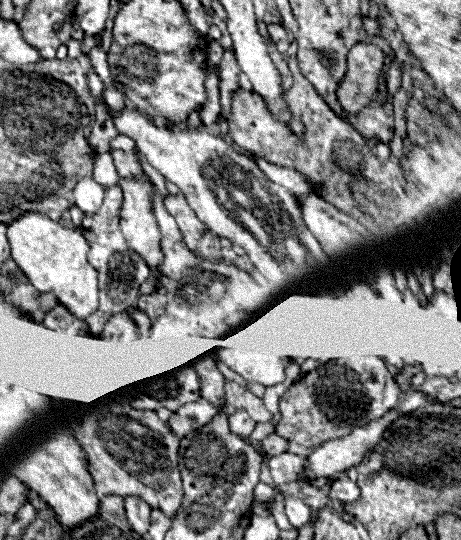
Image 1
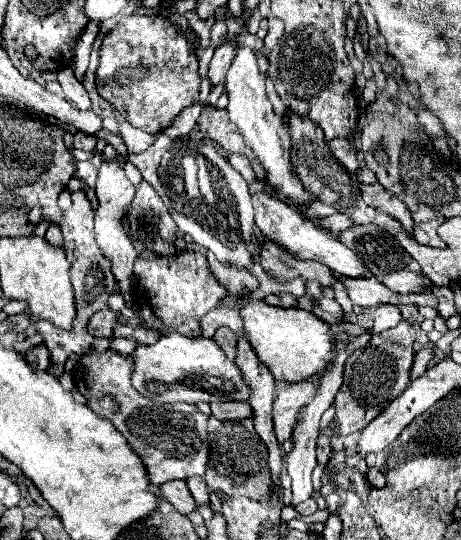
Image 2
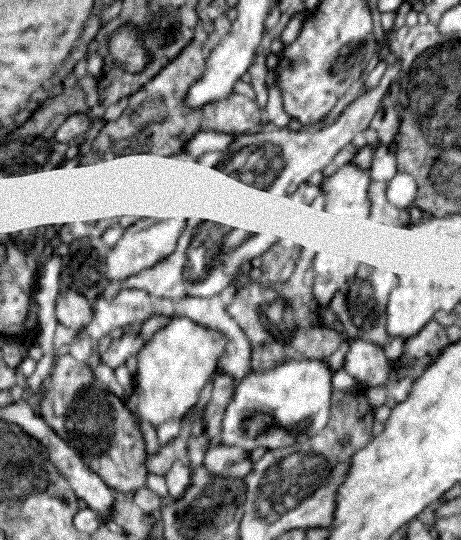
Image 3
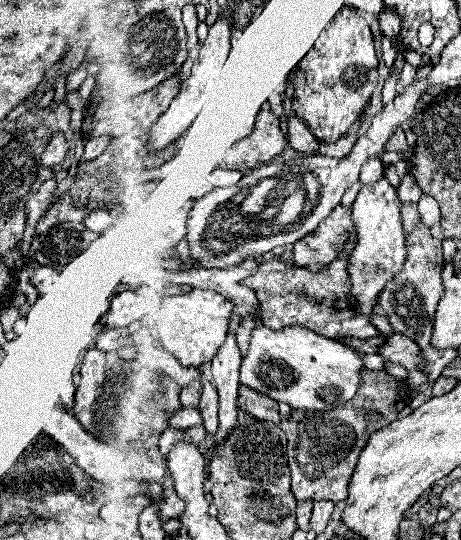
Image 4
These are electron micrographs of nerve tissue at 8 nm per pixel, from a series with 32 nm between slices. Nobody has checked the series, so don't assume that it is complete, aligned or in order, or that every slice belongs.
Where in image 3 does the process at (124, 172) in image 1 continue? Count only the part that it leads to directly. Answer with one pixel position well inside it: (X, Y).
(364, 157)

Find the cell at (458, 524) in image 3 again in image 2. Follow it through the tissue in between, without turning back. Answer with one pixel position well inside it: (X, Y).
(3, 490)

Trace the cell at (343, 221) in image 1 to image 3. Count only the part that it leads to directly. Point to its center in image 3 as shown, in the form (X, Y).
(154, 238)

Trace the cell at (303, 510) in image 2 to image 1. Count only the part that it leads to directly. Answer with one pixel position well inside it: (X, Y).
(299, 514)

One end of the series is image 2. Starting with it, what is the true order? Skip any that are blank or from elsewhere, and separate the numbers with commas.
2, 4, 3, 1

